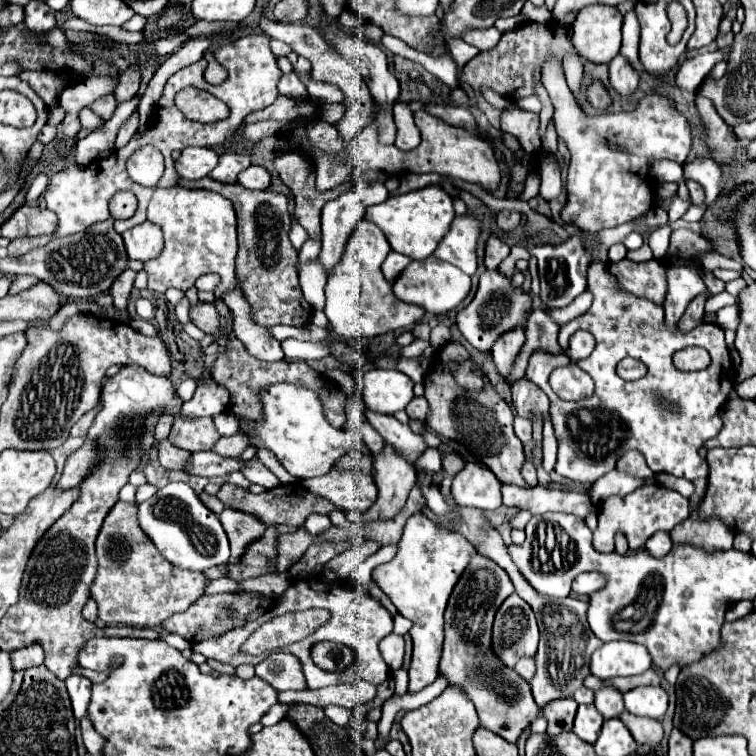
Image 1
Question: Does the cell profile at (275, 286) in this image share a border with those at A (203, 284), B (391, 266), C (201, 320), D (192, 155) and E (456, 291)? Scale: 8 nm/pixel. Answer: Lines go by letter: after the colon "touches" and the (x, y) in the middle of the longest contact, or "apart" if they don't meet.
A: apart
B: apart
C: apart
D: touches (193, 179)
E: apart

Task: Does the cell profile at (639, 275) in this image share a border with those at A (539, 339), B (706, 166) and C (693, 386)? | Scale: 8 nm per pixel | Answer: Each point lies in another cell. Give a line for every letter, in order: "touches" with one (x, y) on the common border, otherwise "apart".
A: apart
B: apart
C: touches (628, 292)

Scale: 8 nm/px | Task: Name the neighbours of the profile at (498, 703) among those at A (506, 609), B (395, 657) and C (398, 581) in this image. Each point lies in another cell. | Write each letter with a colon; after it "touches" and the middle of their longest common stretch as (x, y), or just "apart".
A: touches (491, 632)
B: apart
C: touches (445, 610)

